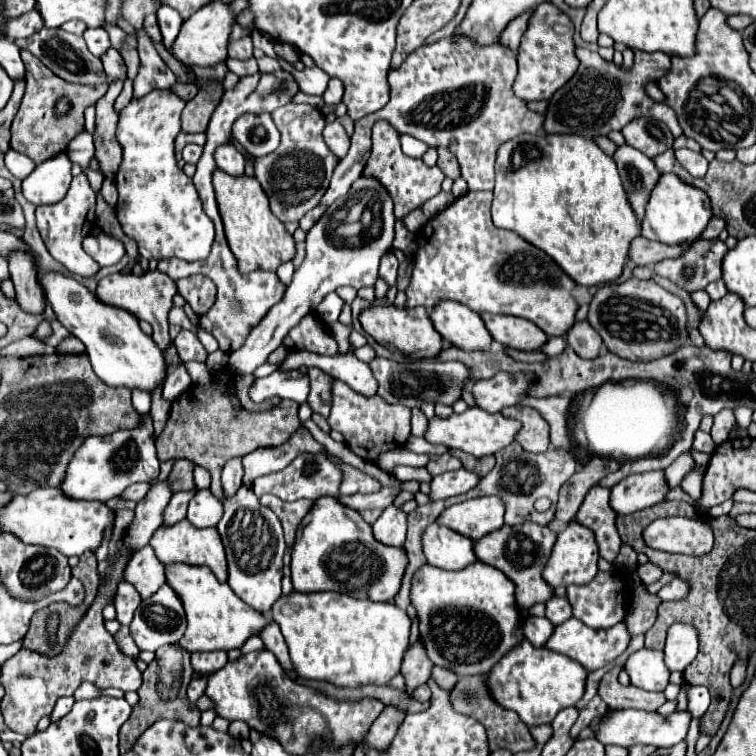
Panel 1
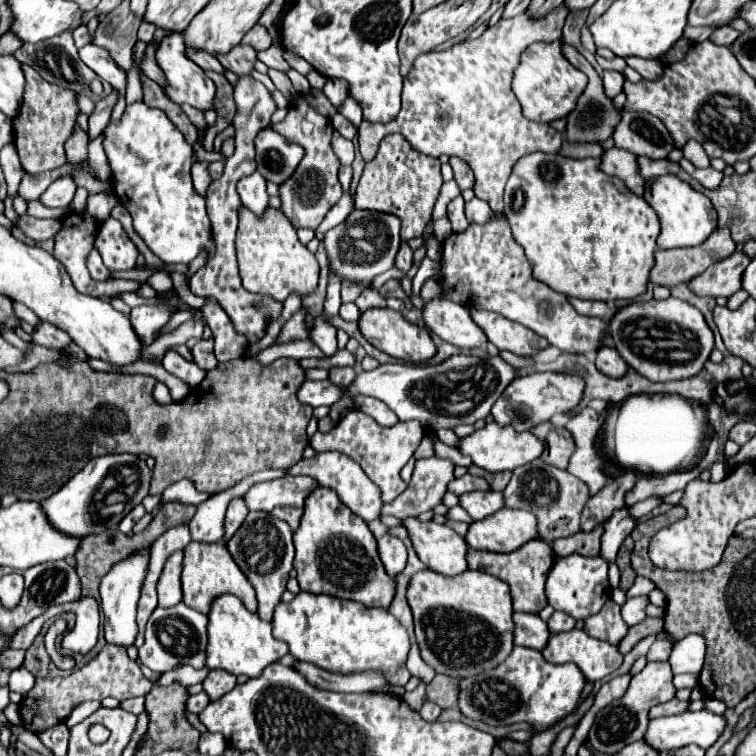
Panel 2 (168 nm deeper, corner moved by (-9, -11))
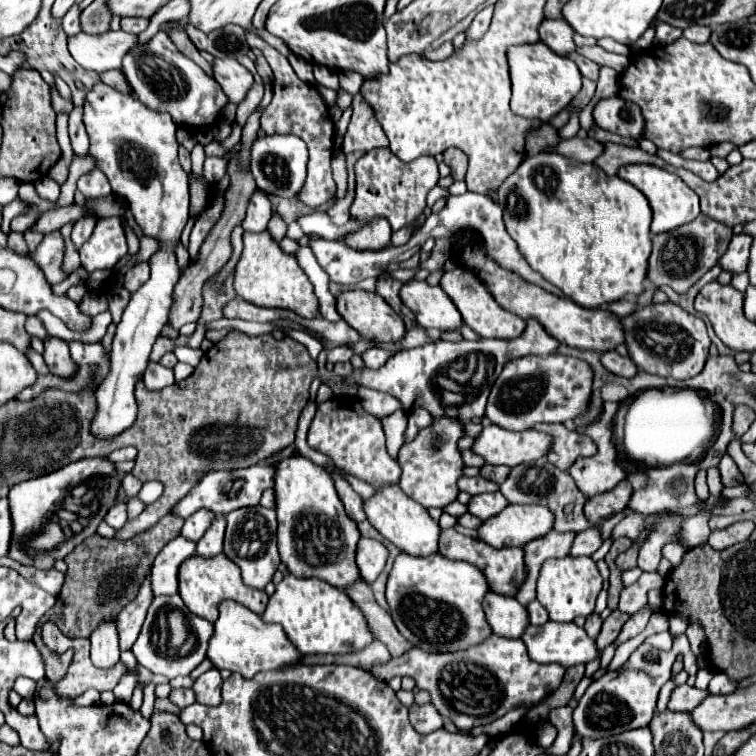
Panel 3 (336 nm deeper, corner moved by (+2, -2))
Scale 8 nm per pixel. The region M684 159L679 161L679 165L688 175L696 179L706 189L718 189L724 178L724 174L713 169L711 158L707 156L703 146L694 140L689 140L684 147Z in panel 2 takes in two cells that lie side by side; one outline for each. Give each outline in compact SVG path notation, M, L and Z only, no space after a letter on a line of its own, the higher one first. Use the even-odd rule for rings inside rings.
M689 140L682 150L684 152L684 159L693 163L695 167L705 169L706 167L711 166L711 158L707 156L707 153L705 153L705 150L700 143Z
M681 159L679 165L686 171L686 173L688 173L688 175L691 175L693 179L699 181L699 183L706 189L718 189L724 178L724 174L719 170L713 169L713 166L700 169L695 167L695 165L690 163L687 159Z

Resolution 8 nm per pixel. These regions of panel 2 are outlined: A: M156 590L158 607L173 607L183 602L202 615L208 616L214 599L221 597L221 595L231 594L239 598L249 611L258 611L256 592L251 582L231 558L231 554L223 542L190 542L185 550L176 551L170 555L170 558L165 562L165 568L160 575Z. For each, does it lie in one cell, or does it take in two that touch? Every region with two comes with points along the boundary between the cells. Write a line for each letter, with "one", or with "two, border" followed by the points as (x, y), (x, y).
A: two, border (184, 550), (180, 577), (182, 601)

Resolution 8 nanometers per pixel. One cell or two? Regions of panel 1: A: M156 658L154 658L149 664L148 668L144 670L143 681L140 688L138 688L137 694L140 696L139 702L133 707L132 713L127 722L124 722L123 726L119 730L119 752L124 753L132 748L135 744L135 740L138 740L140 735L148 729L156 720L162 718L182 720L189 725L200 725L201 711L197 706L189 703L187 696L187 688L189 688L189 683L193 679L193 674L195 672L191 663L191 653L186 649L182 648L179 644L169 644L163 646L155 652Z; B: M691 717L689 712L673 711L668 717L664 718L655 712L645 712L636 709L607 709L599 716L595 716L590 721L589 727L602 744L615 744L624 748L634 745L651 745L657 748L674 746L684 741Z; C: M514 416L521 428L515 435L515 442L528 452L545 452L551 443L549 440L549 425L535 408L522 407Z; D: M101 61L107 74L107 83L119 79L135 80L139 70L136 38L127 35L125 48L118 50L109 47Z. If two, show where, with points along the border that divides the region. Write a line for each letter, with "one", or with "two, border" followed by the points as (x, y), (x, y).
A: one
B: one
C: one
D: two, border (121, 50), (120, 53), (125, 63), (127, 78)

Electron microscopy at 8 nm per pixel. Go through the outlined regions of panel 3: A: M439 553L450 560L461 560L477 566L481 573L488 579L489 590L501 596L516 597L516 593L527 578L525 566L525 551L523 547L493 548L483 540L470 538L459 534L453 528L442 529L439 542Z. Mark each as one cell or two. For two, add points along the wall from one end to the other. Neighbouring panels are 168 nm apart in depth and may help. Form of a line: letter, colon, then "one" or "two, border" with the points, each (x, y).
A: one

